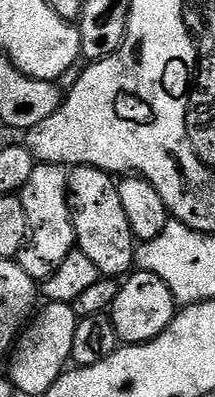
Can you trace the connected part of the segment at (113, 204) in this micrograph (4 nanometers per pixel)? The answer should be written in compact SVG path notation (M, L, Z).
M75 165L68 174L68 205L76 231L76 248L94 266L98 266L101 277L124 278L133 271L136 263L138 241L130 230L130 218L122 210L120 185L117 177L101 168Z

